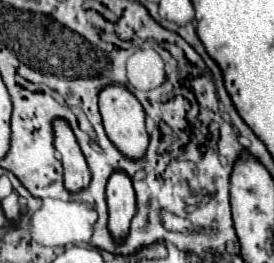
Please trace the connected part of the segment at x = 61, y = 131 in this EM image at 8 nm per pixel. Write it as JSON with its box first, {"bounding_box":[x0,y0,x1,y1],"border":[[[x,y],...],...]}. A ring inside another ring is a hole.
{"bounding_box":[53,118,89,192],"border":[[[55,118],[53,120],[53,134],[55,134],[55,150],[61,156],[63,164],[63,180],[65,188],[71,192],[79,192],[89,186],[89,168],[83,158],[83,152],[75,140],[75,134],[67,120]]]}

